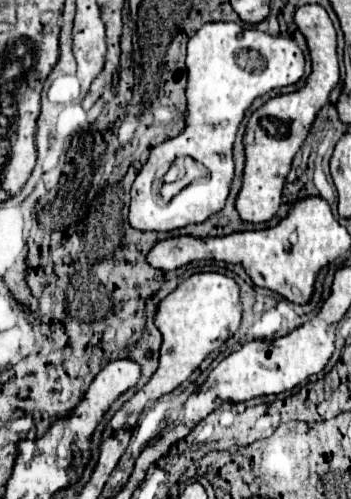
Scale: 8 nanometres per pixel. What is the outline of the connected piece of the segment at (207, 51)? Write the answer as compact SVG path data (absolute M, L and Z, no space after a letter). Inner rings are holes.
M235 22L203 24L187 44L187 118L183 134L157 144L131 186L129 224L137 230L169 232L187 224L205 222L223 208L233 180L233 142L237 126L251 102L275 88L291 86L303 76L305 58L299 46L285 36L271 36L261 30L247 30ZM191 156L209 170L207 184L181 190L171 202L163 202L153 190L153 180L161 176L175 158Z

